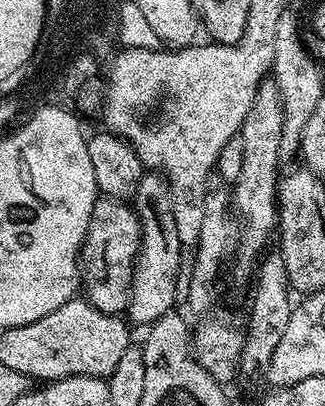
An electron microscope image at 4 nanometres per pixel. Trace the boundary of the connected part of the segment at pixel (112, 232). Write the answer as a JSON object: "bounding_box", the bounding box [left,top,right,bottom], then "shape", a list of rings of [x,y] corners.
{"bounding_box":[79,195,141,316],"shape":[[[98,195],[95,206],[91,206],[91,222],[87,222],[79,261],[79,284],[84,299],[95,306],[95,310],[115,316],[128,309],[133,267],[140,249],[141,223],[137,213],[124,200]]]}

